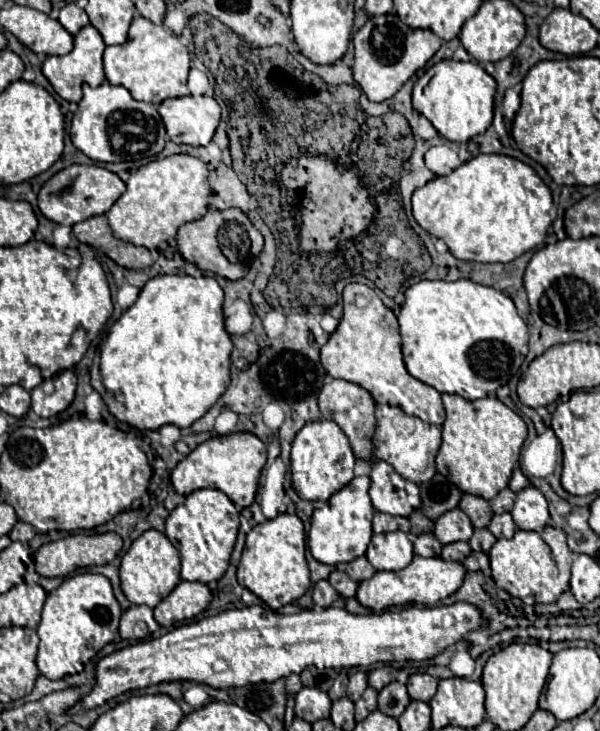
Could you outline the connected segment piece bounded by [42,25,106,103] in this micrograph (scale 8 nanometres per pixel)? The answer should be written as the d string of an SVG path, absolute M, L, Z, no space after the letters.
M86 25L82 31L74 35L74 49L62 57L48 57L42 65L42 73L46 75L46 79L62 99L78 103L82 99L82 83L88 83L90 87L98 87L104 81L104 69L102 69L104 47L106 45L102 41L102 35L92 25Z

